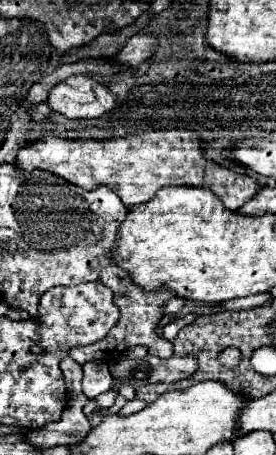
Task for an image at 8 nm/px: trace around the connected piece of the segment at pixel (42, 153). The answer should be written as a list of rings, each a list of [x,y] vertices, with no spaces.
[[[165,129],[165,131],[143,131],[137,135],[121,137],[121,139],[107,139],[107,141],[71,141],[59,137],[43,137],[25,145],[17,155],[17,169],[33,171],[43,169],[49,171],[67,183],[93,191],[101,185],[111,187],[125,207],[133,207],[137,203],[145,203],[155,197],[159,189],[167,187],[205,187],[211,189],[223,203],[225,209],[237,211],[245,201],[253,199],[259,191],[259,185],[253,177],[239,175],[231,169],[219,167],[213,161],[203,157],[203,149],[195,131],[179,131],[179,129]]]

